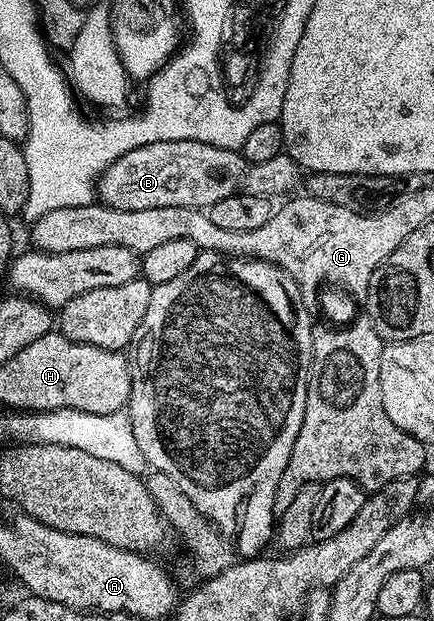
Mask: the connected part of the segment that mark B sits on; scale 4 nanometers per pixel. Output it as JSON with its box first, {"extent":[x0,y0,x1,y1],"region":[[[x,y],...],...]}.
{"extent":[96,140,248,210],"region":[[[161,140],[120,154],[98,178],[96,196],[116,210],[156,210],[156,206],[188,206],[209,210],[220,198],[242,188],[248,165],[241,151],[195,140]]]}

